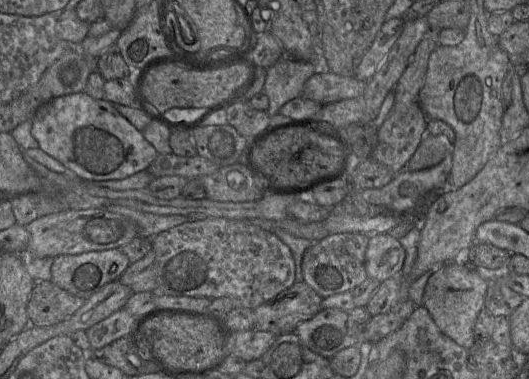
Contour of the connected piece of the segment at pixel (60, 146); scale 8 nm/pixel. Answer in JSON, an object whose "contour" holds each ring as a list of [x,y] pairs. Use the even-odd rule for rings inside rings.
{"contour":[[[86,92],[56,97],[41,105],[31,119],[31,135],[39,148],[63,164],[83,181],[119,180],[146,170],[158,152],[106,99],[94,99]]]}

